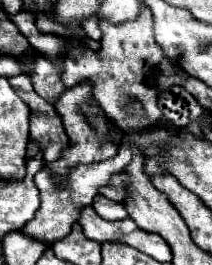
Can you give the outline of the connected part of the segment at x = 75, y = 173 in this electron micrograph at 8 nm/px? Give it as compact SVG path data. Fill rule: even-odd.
M122 145L118 149L118 155L114 159L108 159L108 161L102 161L102 163L90 163L90 165L78 165L70 171L70 177L68 177L68 183L66 187L58 187L54 181L52 181L52 175L48 169L40 171L36 177L34 177L34 183L40 191L40 209L36 213L36 217L32 221L28 221L28 225L24 225L24 233L28 233L30 237L36 237L40 241L48 241L48 243L54 243L62 237L66 237L72 229L72 225L78 221L80 217L80 209L86 207L86 205L92 205L92 199L94 195L98 193L98 189L102 185L108 185L108 179L110 175L114 173L120 173L124 171L124 167L132 161L132 151L128 145Z

